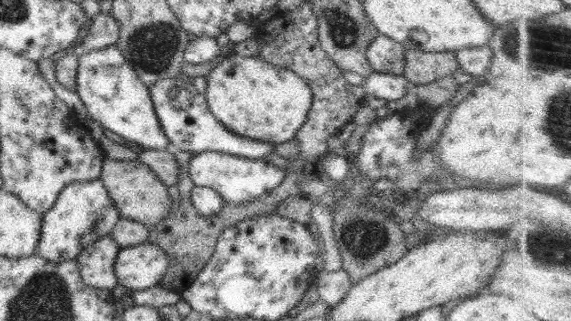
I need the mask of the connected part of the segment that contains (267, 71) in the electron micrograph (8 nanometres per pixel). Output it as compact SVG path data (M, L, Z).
M234 53L212 69L206 76L206 81L207 89L204 95L214 117L225 125L226 129L232 130L234 133L266 143L277 144L295 139L296 132L304 125L312 105L313 94L305 80L291 69L273 65L260 57Z

